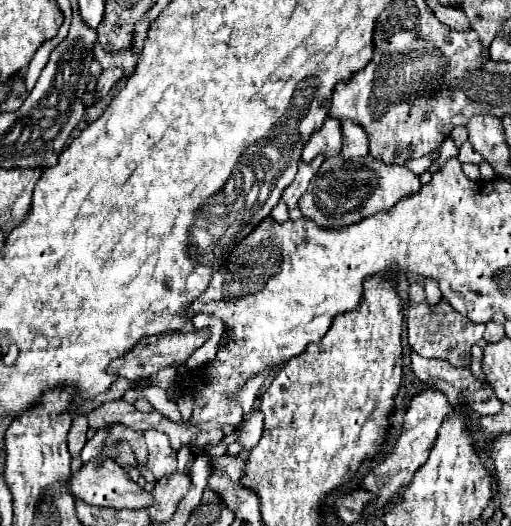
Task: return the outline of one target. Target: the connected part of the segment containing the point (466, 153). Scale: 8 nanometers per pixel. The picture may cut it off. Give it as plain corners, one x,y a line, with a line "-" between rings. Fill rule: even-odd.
466,142
466,144
460,146
460,150
458,150
458,160
460,160
460,162
472,162
472,164
476,164
476,166
480,166
482,162
486,162
484,156
478,154
478,152
472,148
470,142

